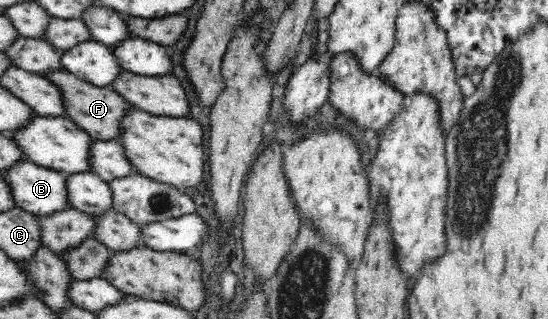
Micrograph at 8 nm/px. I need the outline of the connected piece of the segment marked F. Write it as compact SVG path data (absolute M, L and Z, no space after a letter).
M65 69L45 72L43 77L53 81L61 89L65 113L75 124L91 135L92 140L103 140L105 142L107 140L119 141L119 136L121 136L121 131L119 131L121 130L121 120L133 108L129 101L125 100L123 96L119 95L112 88L95 86L77 78L77 76L67 72Z

